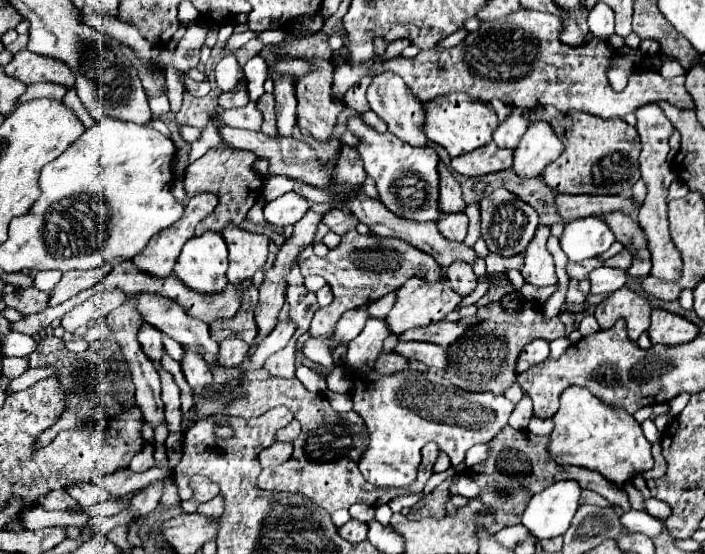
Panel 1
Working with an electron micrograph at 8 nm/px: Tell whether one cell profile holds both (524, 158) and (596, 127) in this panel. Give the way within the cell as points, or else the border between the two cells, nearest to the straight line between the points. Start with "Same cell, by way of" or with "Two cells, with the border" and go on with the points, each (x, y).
Two cells, with the border (544, 120), (553, 126), (555, 134), (559, 136), (560, 141), (564, 142), (564, 152), (555, 162), (551, 162), (545, 168), (542, 175)

